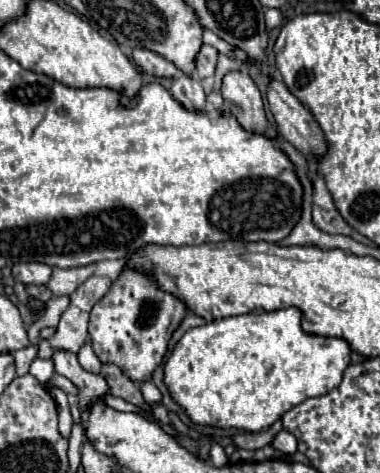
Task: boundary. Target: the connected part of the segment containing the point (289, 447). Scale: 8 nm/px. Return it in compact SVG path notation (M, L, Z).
M280 431L276 435L276 439L272 441L272 447L276 447L278 451L282 451L286 455L294 455L296 453L296 439L288 431Z

